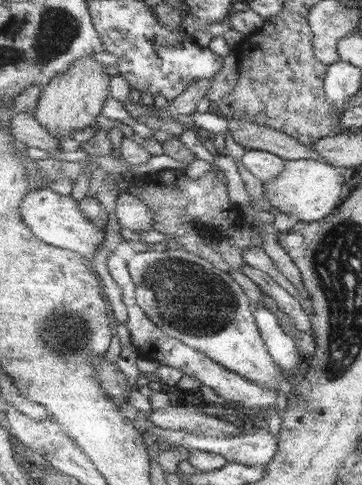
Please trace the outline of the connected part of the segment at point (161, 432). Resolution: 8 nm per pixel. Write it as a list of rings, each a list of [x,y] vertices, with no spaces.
[[[154,424],[153,427],[150,427],[147,431],[143,431],[142,435],[151,432],[153,433],[152,439],[158,441],[164,447],[179,447],[183,446],[191,449],[200,449],[201,451],[207,451],[209,453],[216,453],[217,455],[222,455],[226,457],[231,463],[241,463],[243,465],[248,465],[249,467],[255,467],[259,465],[267,465],[271,460],[275,459],[276,453],[278,452],[278,434],[270,433],[268,430],[260,429],[256,432],[249,434],[242,434],[235,437],[207,437],[206,435],[197,435],[185,430],[173,431],[172,429],[163,429]]]

